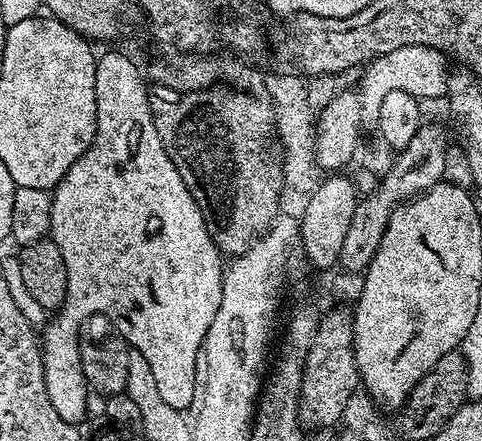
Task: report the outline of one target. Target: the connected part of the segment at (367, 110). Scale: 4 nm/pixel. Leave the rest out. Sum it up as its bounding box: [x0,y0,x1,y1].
[357,46,449,132]

